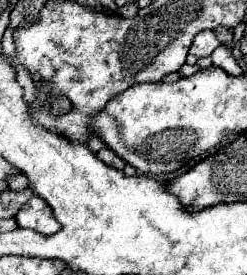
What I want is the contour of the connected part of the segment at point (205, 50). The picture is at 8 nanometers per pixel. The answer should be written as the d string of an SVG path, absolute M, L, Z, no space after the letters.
M201 31L201 33L195 37L189 53L193 53L195 57L209 57L219 45L221 45L221 43L219 43L215 31Z

